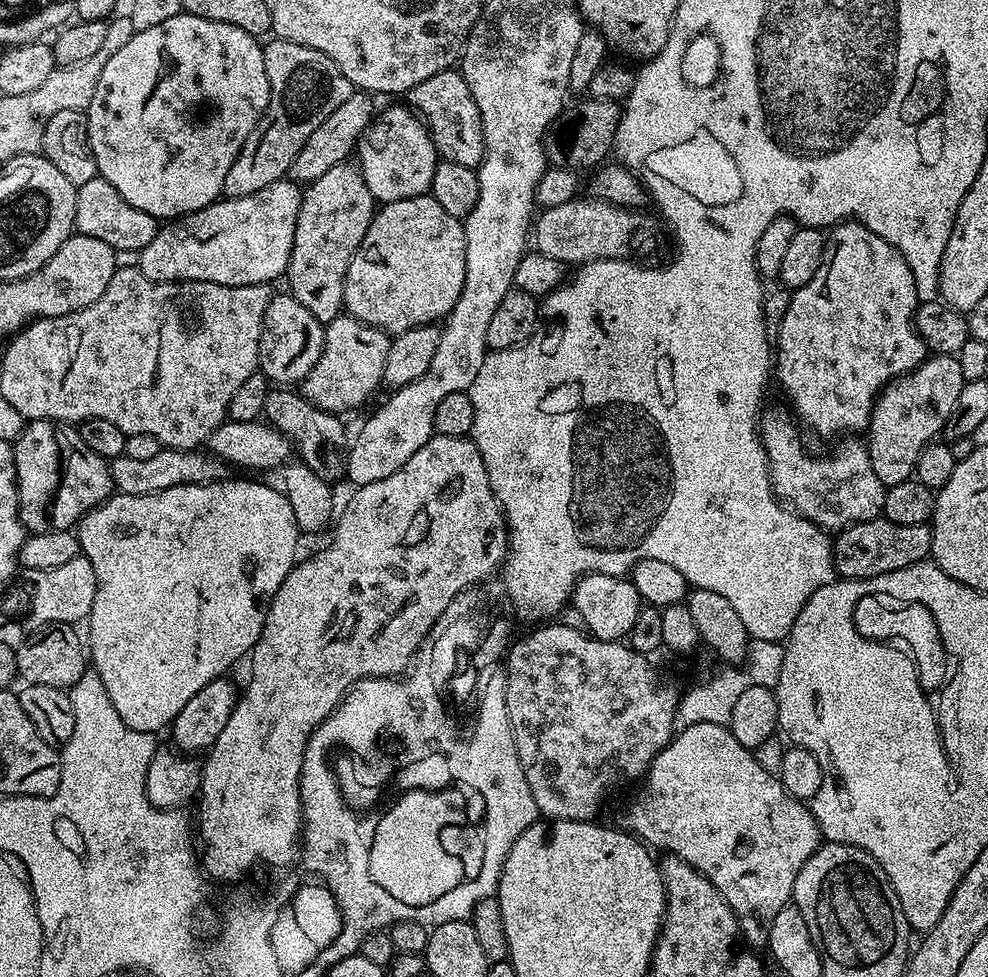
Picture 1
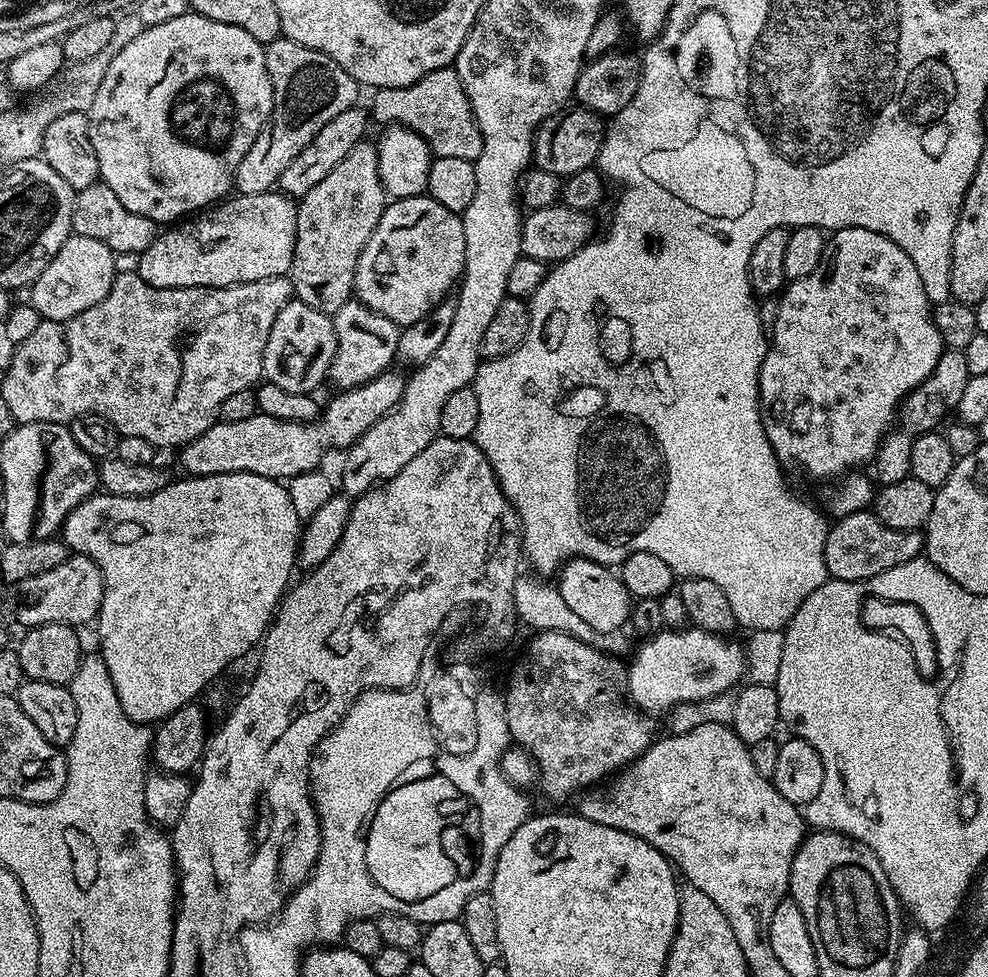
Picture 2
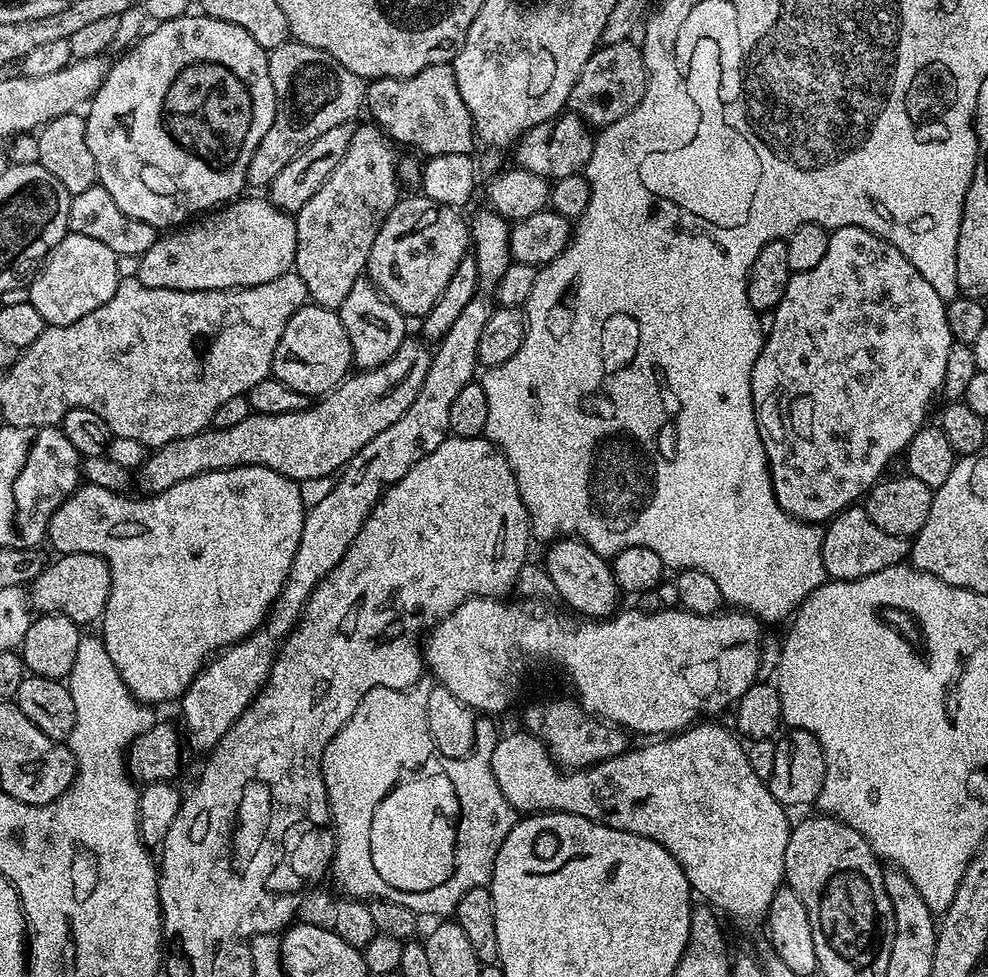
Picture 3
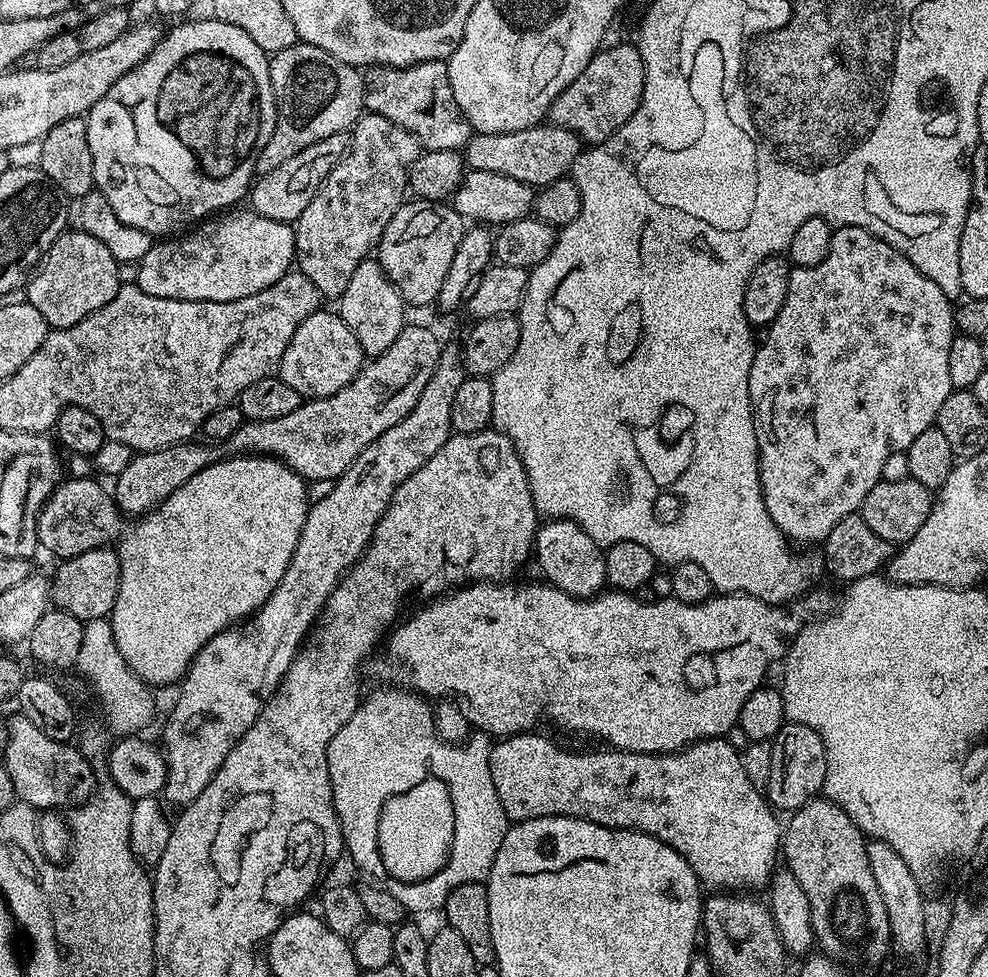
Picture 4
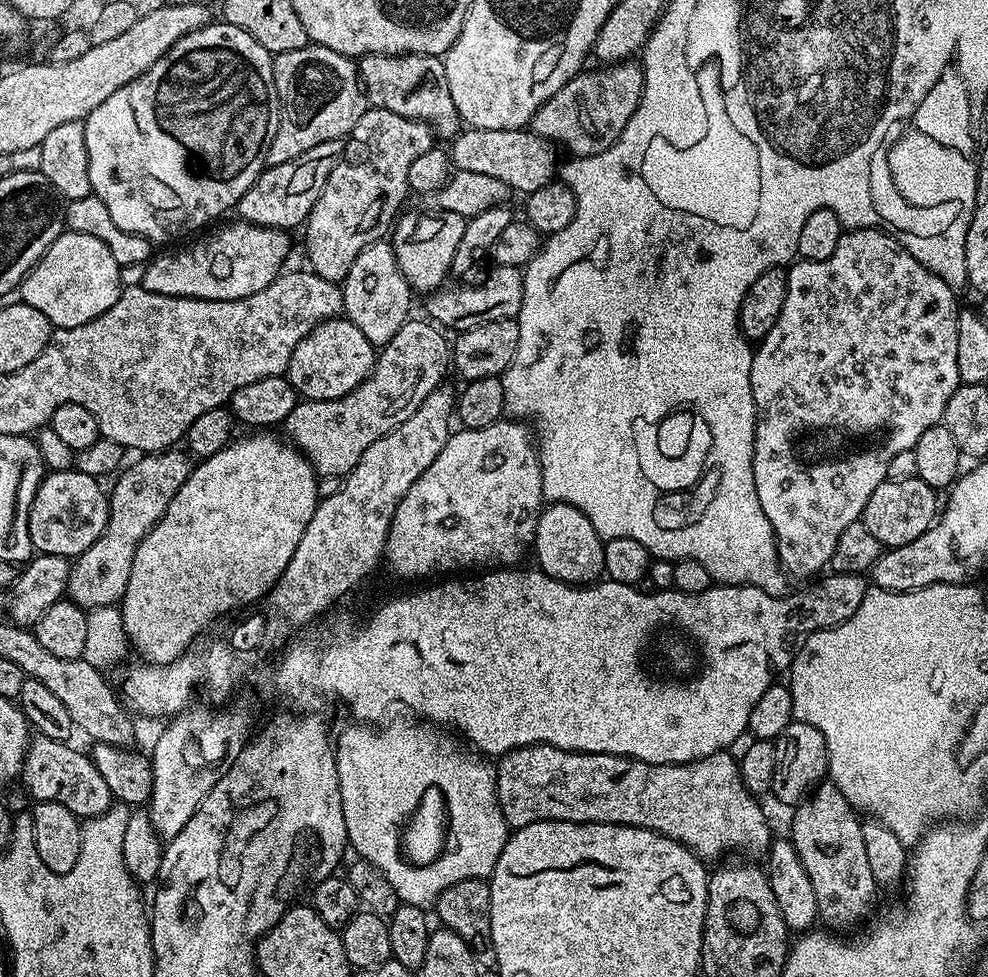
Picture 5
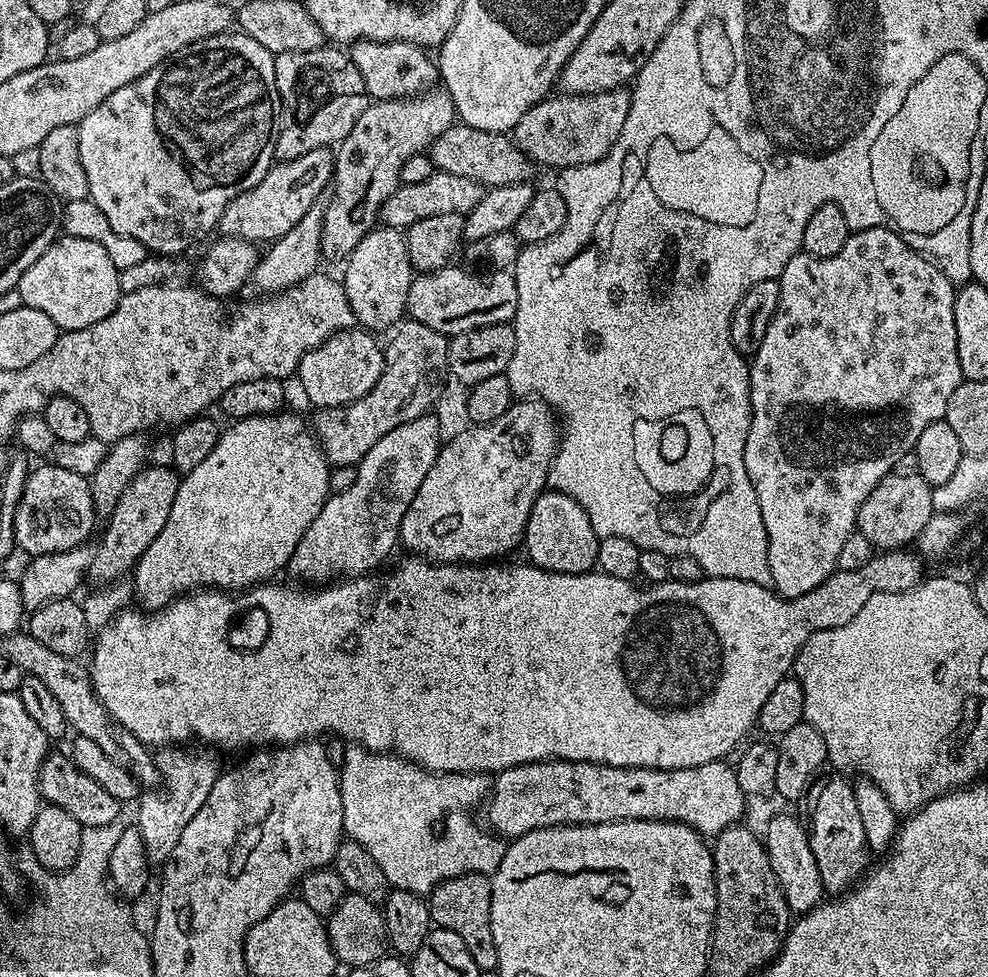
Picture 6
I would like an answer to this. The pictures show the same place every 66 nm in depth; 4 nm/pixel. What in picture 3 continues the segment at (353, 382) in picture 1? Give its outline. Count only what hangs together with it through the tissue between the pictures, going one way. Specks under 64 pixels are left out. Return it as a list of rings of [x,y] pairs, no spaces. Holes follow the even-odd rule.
[[[367,278],[354,282],[350,294],[346,294],[346,302],[342,302],[338,311],[342,326],[346,330],[346,338],[350,340],[352,347],[351,363],[357,369],[367,370],[382,366],[392,357],[394,350],[402,346],[406,338],[404,313],[399,312],[385,296],[381,296]]]

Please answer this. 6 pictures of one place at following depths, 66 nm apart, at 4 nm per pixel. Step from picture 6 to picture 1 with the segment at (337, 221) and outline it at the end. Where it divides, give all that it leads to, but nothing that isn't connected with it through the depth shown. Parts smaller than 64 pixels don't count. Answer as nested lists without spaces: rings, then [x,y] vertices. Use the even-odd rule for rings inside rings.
[[[352,162],[330,166],[330,170],[322,174],[322,178],[312,181],[303,189],[298,222],[294,226],[294,246],[290,250],[286,288],[322,325],[329,324],[334,317],[341,315],[344,307],[344,279],[350,266],[350,258],[354,258],[362,238],[366,238],[366,230],[377,211],[377,200],[370,194],[359,167]]]

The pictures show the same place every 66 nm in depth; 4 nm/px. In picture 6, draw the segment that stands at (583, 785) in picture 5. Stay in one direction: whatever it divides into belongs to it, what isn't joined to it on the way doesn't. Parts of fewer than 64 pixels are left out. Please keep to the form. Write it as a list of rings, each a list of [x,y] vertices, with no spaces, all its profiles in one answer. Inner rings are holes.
[[[539,760],[529,764],[519,764],[513,768],[495,773],[490,784],[490,795],[486,800],[486,808],[488,804],[488,821],[486,821],[486,824],[493,833],[499,834],[501,837],[515,838],[535,828],[553,828],[563,824],[611,824],[613,820],[673,820],[679,824],[690,826],[705,838],[715,838],[719,832],[726,830],[731,824],[737,823],[741,819],[740,815],[744,812],[744,803],[746,803],[746,797],[738,786],[735,767],[724,760],[706,762],[702,766],[694,766],[686,770],[674,770],[673,772],[663,772],[657,768],[615,768],[605,764],[570,762],[569,760]]]

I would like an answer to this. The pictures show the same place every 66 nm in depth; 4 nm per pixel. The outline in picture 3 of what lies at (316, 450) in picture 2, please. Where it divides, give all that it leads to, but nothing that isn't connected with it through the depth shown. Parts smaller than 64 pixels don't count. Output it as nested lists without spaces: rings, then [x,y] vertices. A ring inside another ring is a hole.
[[[405,338],[402,346],[398,346],[398,350],[394,350],[392,357],[382,366],[357,371],[355,373],[357,376],[349,375],[344,383],[337,384],[327,395],[317,399],[306,410],[286,414],[252,412],[246,418],[242,418],[242,422],[229,428],[209,426],[190,438],[178,438],[174,442],[163,444],[149,455],[135,473],[135,483],[136,480],[140,483],[139,491],[144,494],[161,492],[178,482],[194,478],[200,472],[217,472],[242,466],[266,466],[270,470],[278,470],[278,474],[297,482],[306,478],[322,478],[339,473],[344,465],[351,462],[354,454],[358,454],[358,450],[362,450],[362,446],[370,442],[370,438],[378,438],[378,434],[382,434],[386,426],[394,426],[394,422],[398,422],[398,418],[402,418],[402,414],[410,410],[410,402],[414,402],[432,361],[429,345],[423,339],[415,339]]]

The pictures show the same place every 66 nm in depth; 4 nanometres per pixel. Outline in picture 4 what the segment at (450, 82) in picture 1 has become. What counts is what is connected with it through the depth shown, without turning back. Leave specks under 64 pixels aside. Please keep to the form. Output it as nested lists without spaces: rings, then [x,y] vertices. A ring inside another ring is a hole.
[[[445,61],[422,62],[409,68],[369,68],[363,77],[365,109],[382,118],[390,118],[390,122],[414,134],[421,149],[457,151],[472,139],[474,133],[468,119],[462,114],[458,102],[454,102]]]

